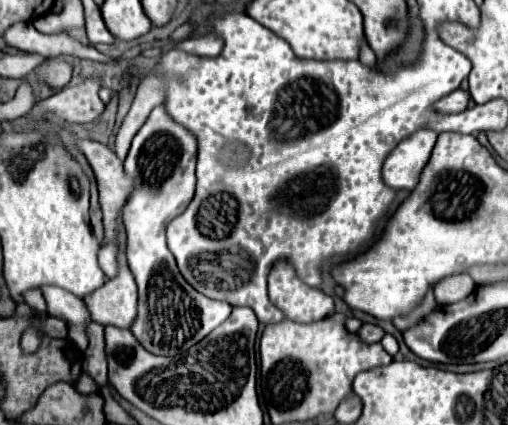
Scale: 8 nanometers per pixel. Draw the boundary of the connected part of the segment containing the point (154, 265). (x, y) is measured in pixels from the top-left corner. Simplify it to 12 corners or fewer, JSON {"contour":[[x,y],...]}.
{"contour":[[156,106],[124,170],[132,334],[178,356],[232,312],[196,292],[166,226],[196,188],[196,138]]}

